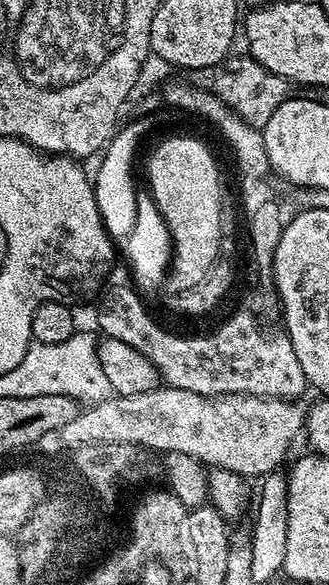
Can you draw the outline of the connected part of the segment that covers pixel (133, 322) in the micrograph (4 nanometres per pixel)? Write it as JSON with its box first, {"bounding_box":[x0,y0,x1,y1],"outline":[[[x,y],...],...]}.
{"bounding_box":[98,285,308,400],"outline":[[[110,285],[101,294],[102,303],[98,309],[98,325],[107,338],[124,341],[142,356],[148,357],[157,369],[161,380],[169,387],[187,389],[197,395],[218,398],[221,395],[256,395],[262,398],[279,398],[295,400],[308,389],[304,371],[292,348],[290,336],[279,331],[274,336],[262,331],[257,319],[250,313],[242,311],[232,316],[216,332],[204,337],[184,337],[166,331],[146,311],[141,294],[131,285]]]}

